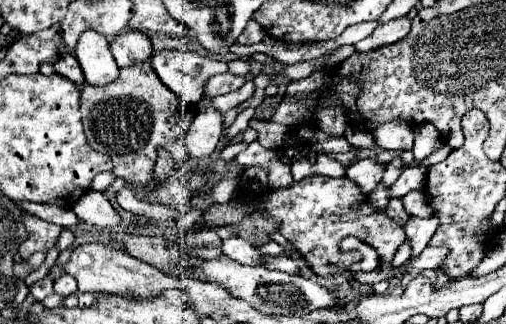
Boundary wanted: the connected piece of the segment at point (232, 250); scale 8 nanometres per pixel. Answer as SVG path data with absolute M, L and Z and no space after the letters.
M213 227L215 233L221 237L223 241L223 253L227 257L231 257L233 261L239 261L239 263L245 263L245 265L259 265L259 255L261 251L251 247L245 239L241 239L239 235L239 229L233 229L233 227Z

